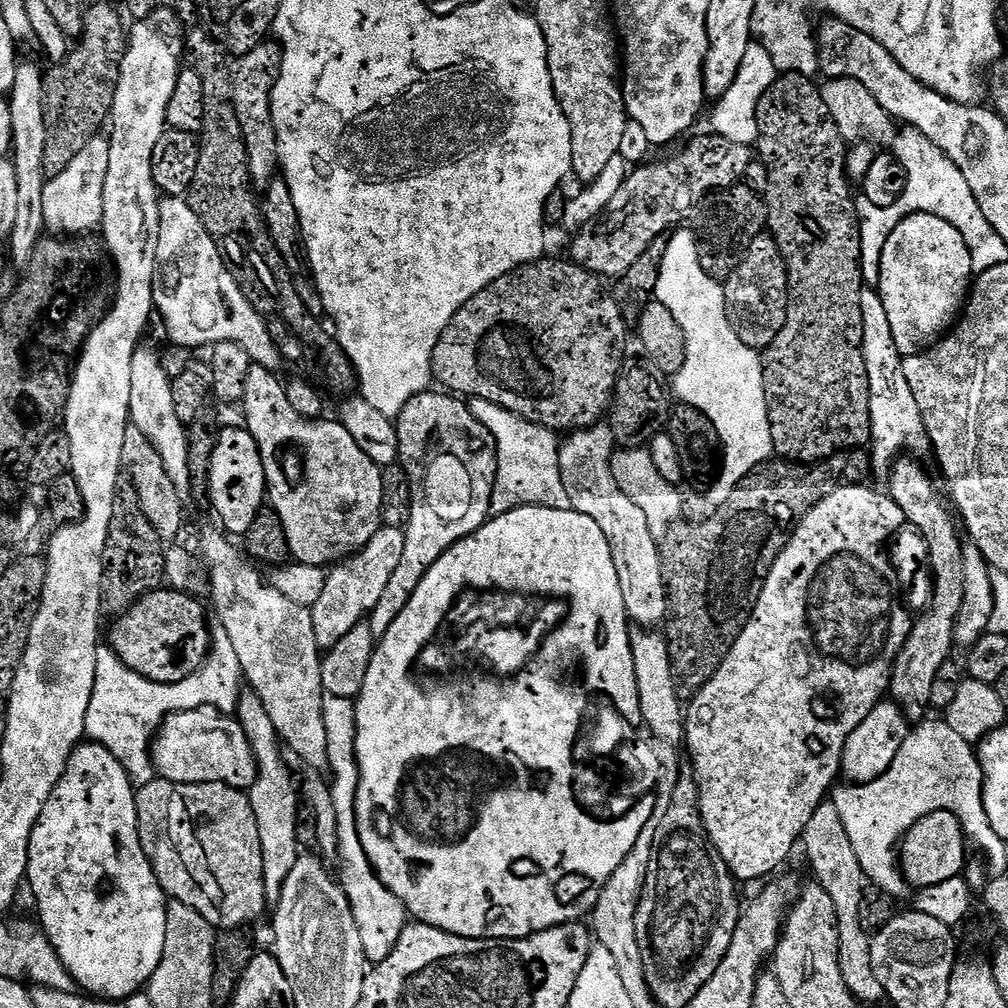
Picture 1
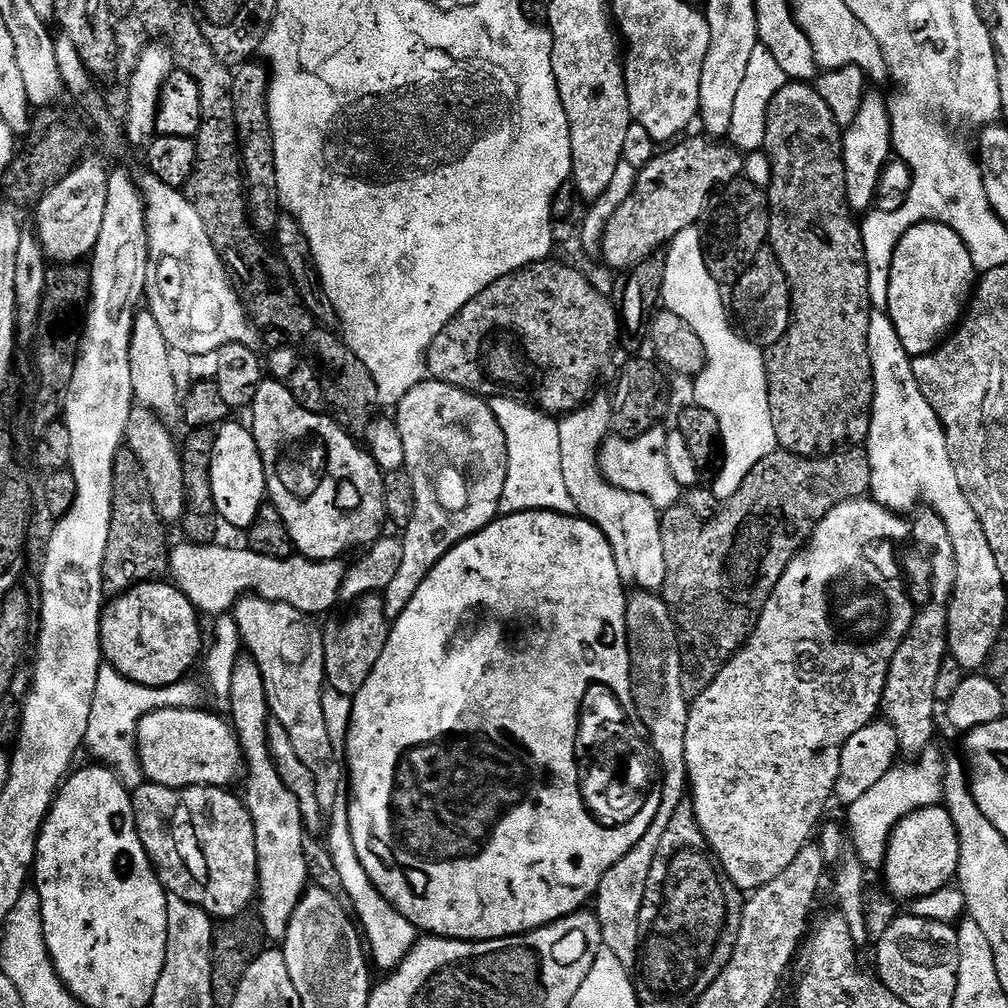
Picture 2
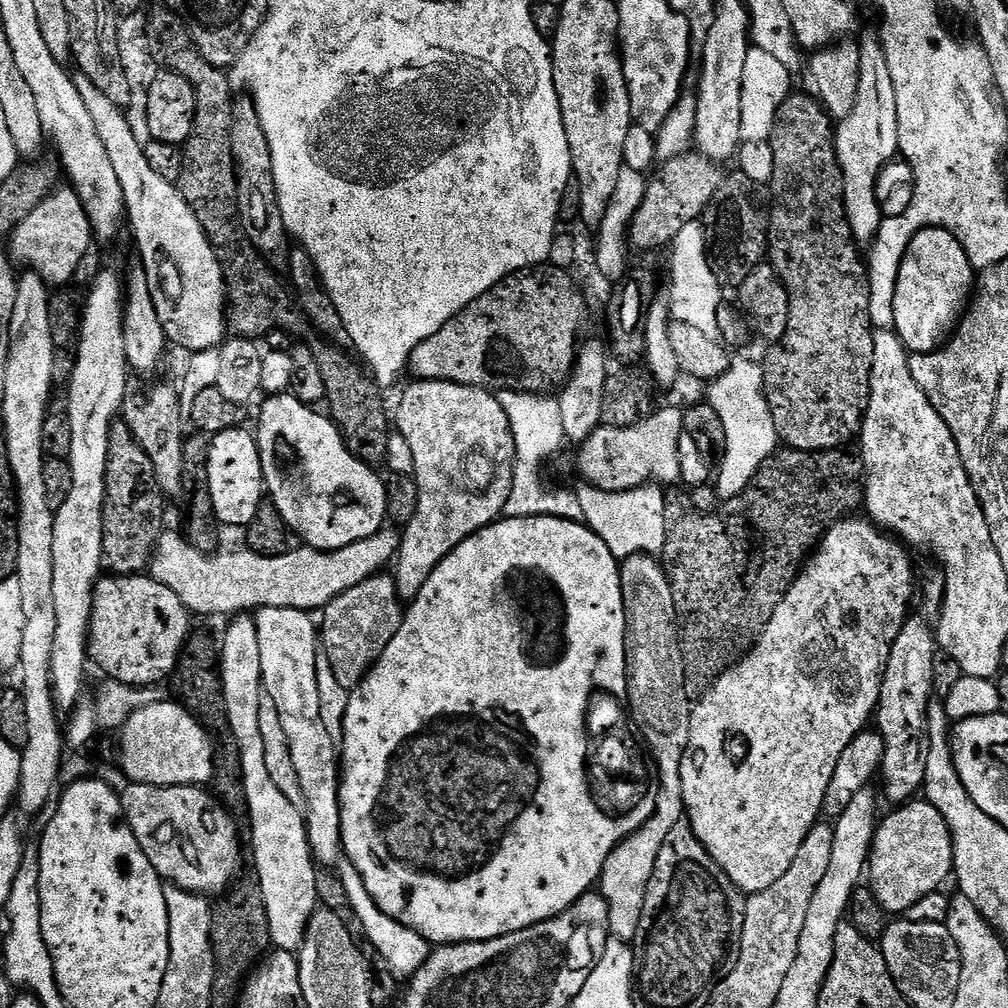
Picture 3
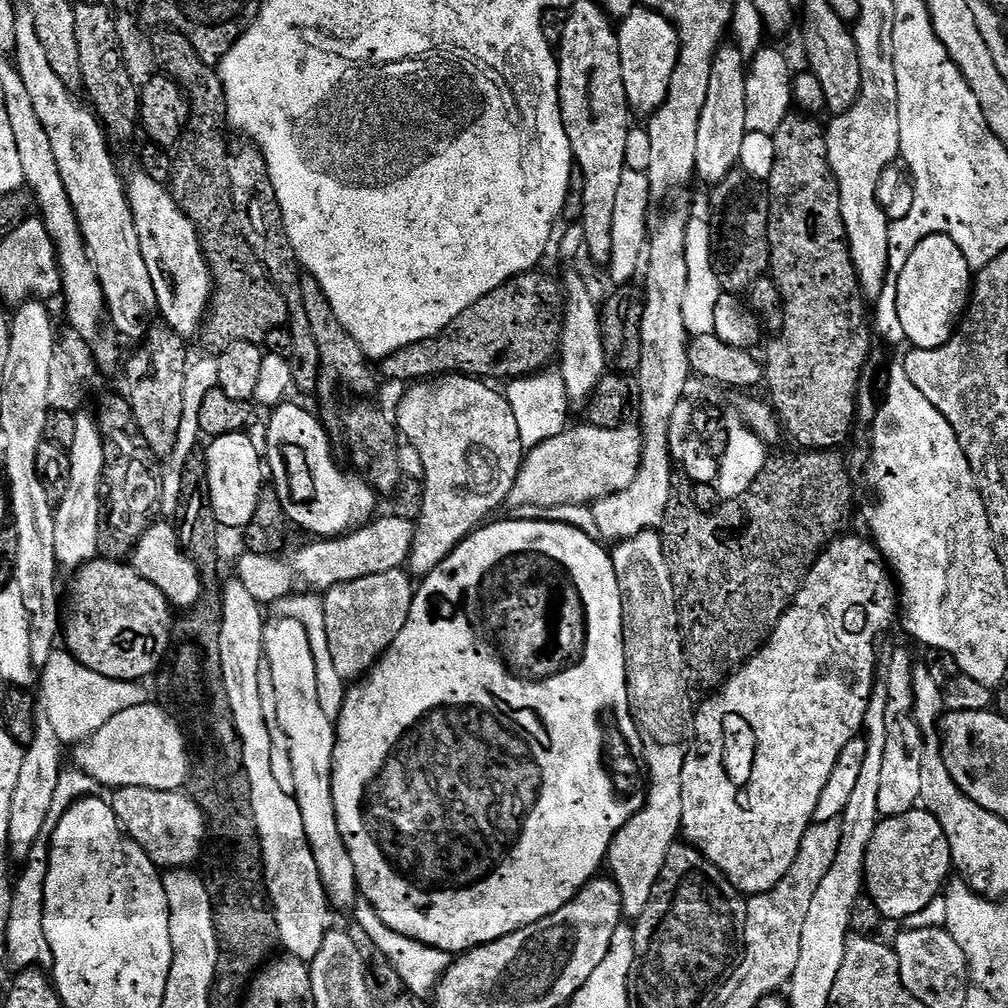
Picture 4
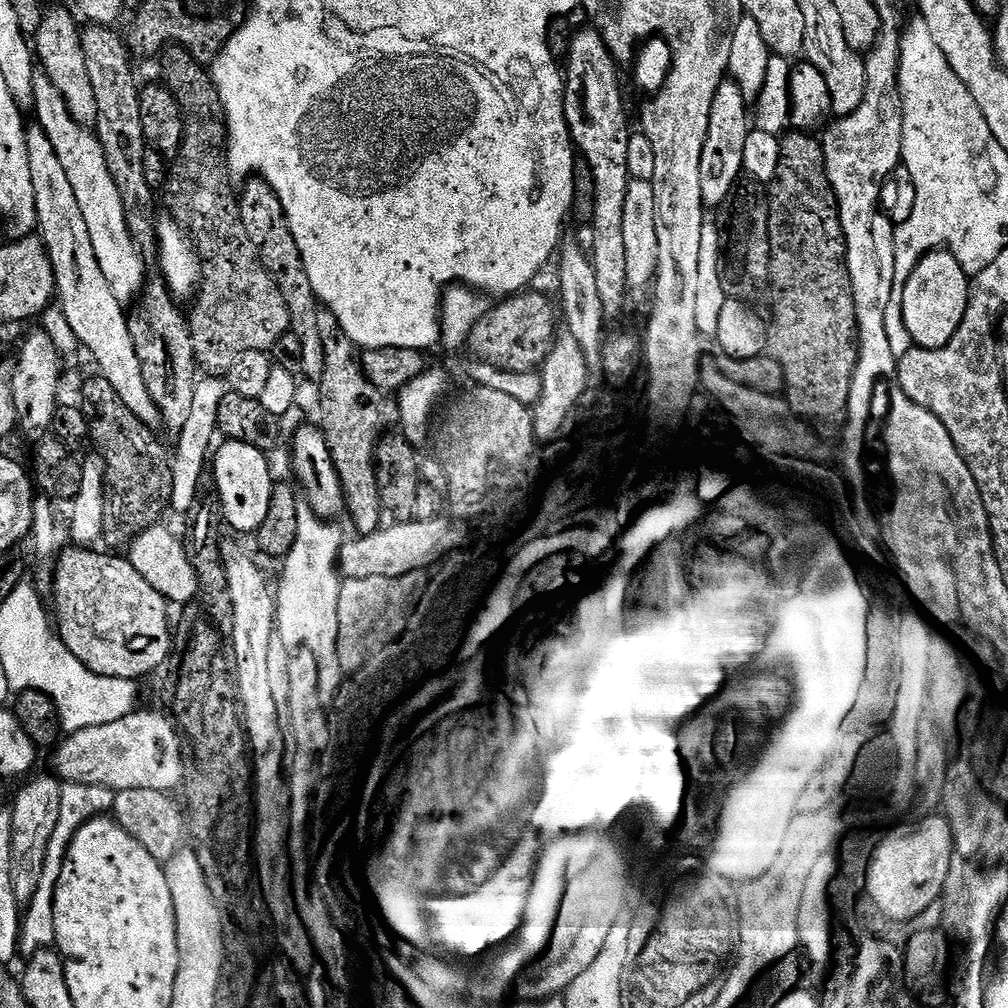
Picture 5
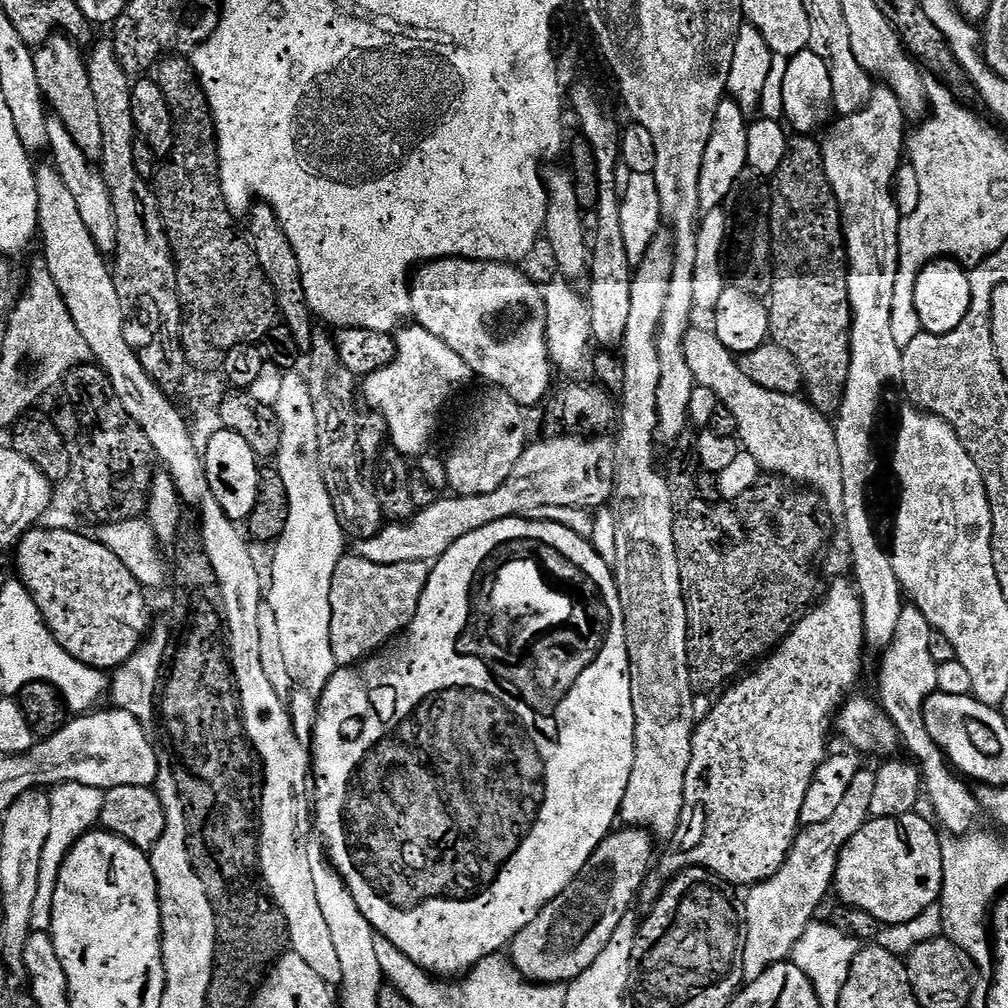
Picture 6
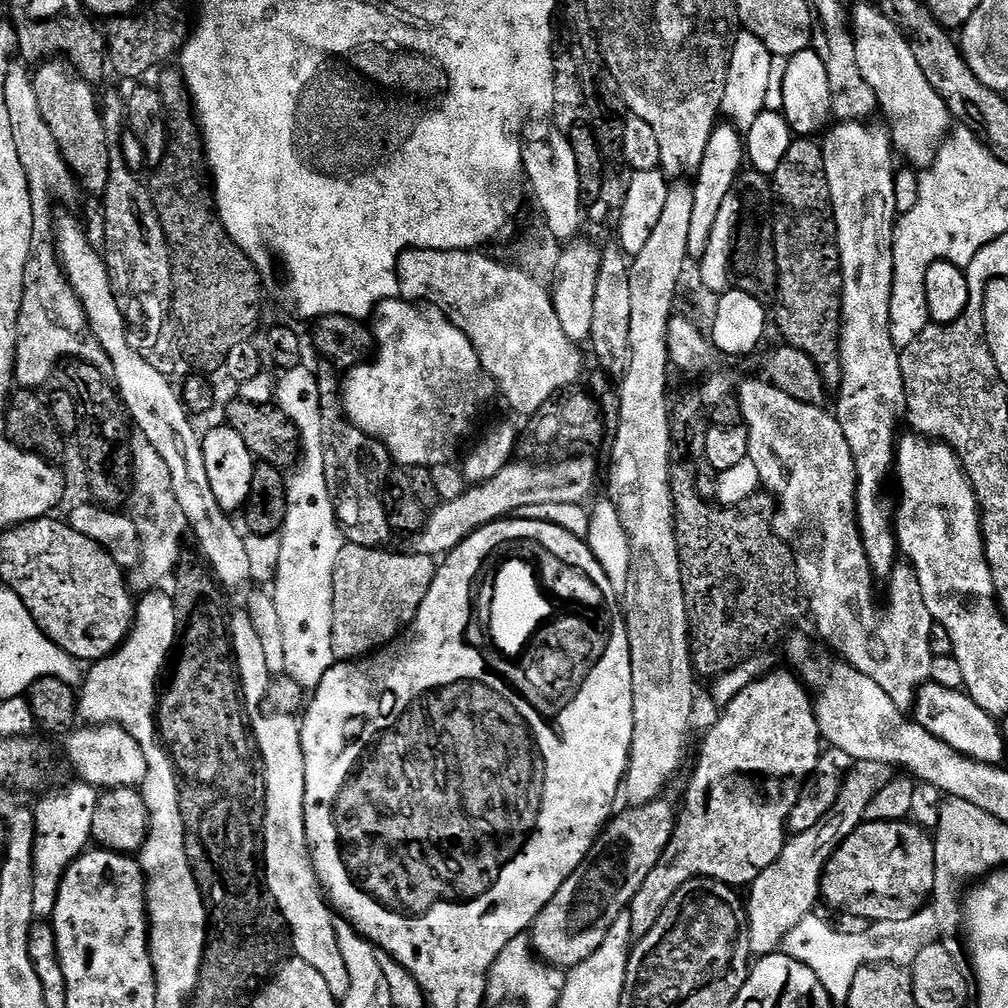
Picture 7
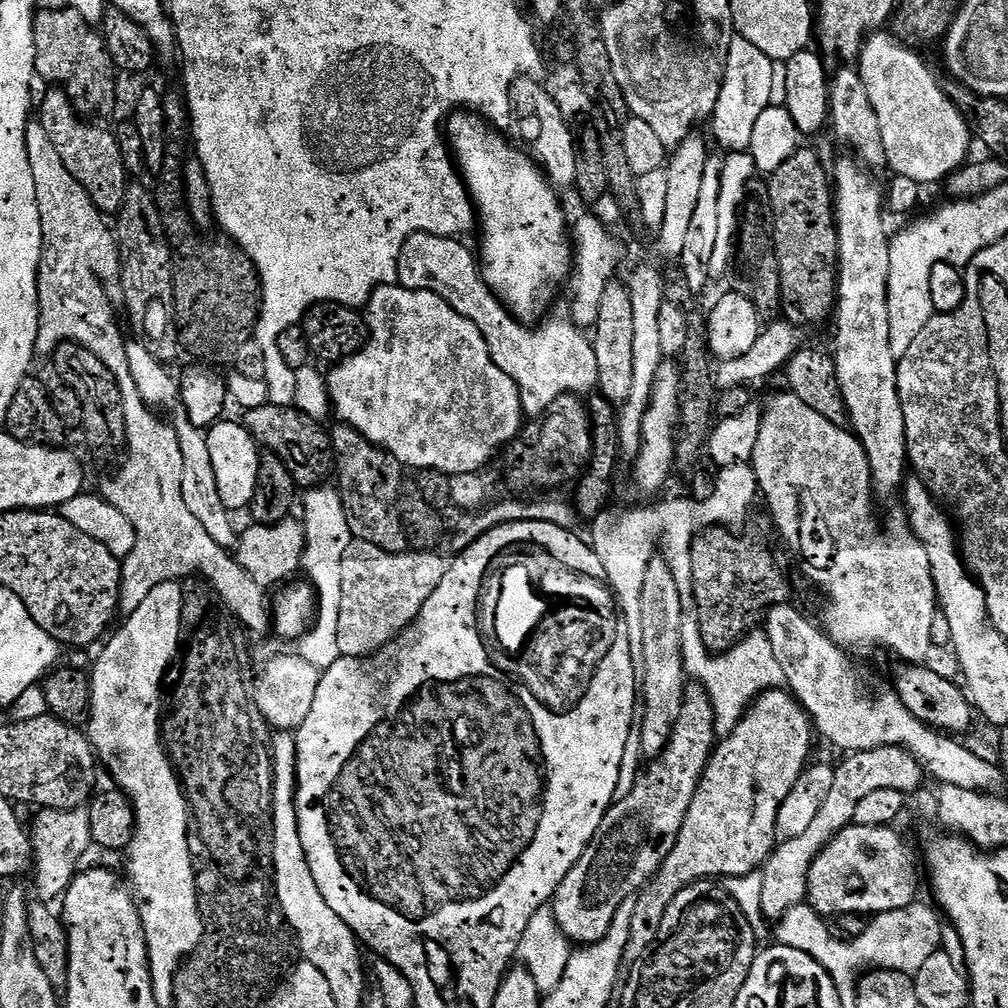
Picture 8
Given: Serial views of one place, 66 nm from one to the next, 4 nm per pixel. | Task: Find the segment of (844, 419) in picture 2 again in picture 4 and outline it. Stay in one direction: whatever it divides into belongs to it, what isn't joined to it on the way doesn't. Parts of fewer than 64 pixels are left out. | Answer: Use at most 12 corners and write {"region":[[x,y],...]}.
{"region":[[789,114],[766,181],[784,324],[767,399],[793,445],[858,421],[874,328],[826,128]]}

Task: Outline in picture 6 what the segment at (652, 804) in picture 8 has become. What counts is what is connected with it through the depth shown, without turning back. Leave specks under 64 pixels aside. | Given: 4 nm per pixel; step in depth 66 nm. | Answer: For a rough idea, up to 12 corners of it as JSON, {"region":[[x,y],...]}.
{"region":[[645,829],[599,844],[512,939],[533,984],[567,985],[610,942],[654,864]]}

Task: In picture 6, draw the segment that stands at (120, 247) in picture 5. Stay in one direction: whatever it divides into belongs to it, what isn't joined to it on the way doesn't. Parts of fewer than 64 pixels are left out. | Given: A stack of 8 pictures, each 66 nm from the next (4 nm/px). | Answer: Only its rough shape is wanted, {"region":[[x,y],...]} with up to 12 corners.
{"region":[[49,119],[51,163],[101,252],[115,253],[104,177],[62,121]]}

